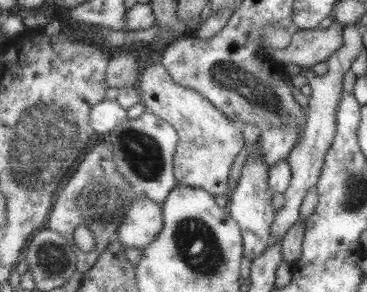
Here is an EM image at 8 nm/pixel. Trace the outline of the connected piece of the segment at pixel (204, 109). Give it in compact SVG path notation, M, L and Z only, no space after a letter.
M162 64L150 66L150 68L142 74L142 80L140 78L140 84L137 84L136 87L141 92L143 104L154 114L167 120L176 128L175 175L178 184L201 188L206 192L211 192L214 196L226 196L228 188L228 169L234 157L244 146L241 123L228 120L211 101L206 97L200 96L199 92L176 84L176 82L172 80L172 76L168 74L168 70L166 70Z

